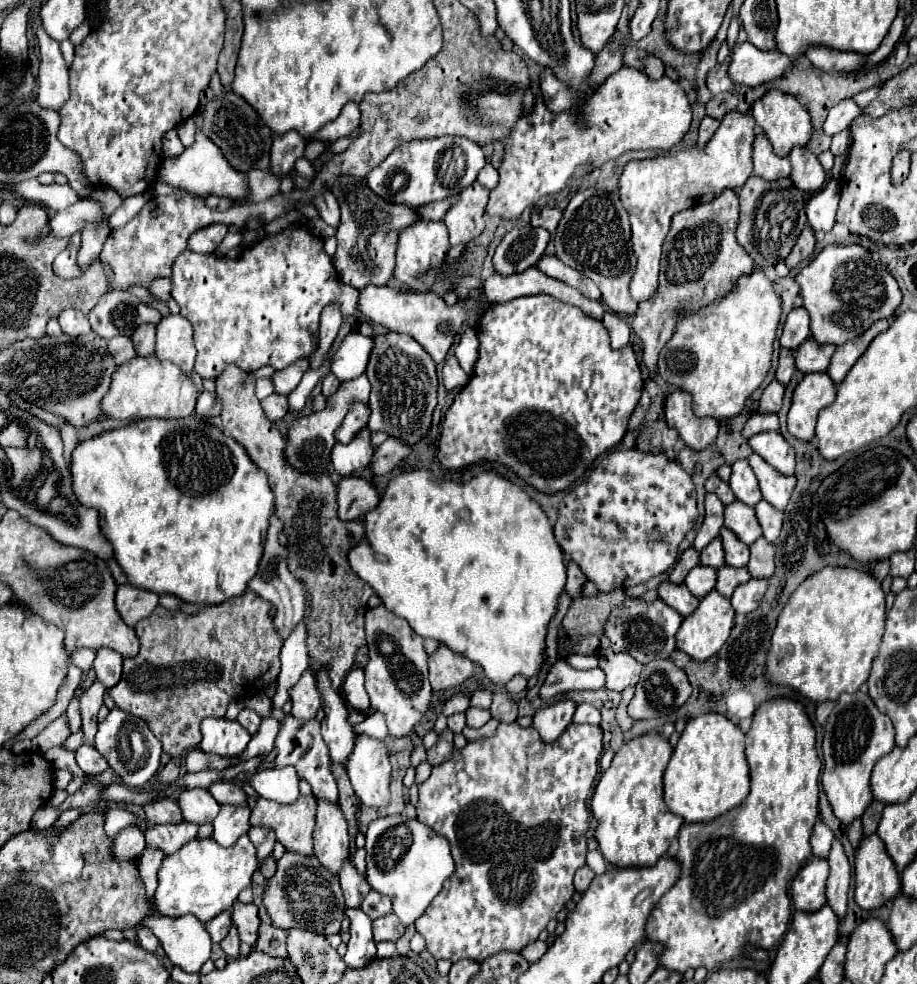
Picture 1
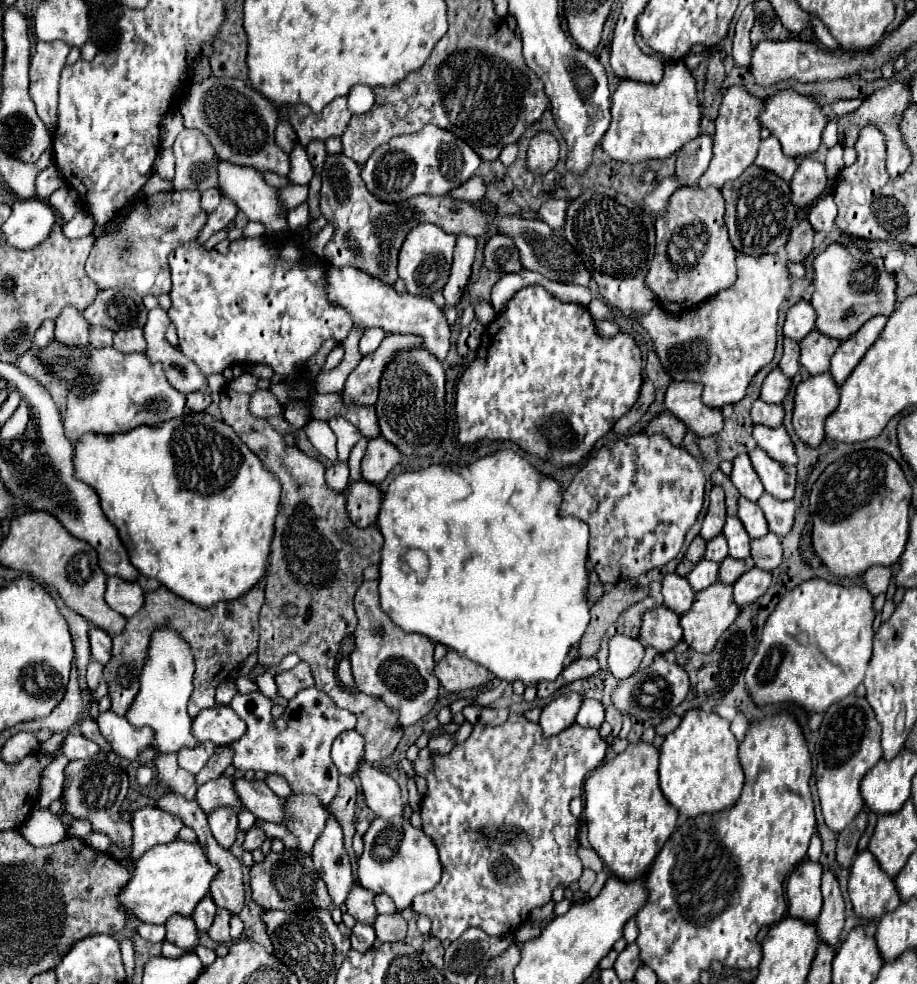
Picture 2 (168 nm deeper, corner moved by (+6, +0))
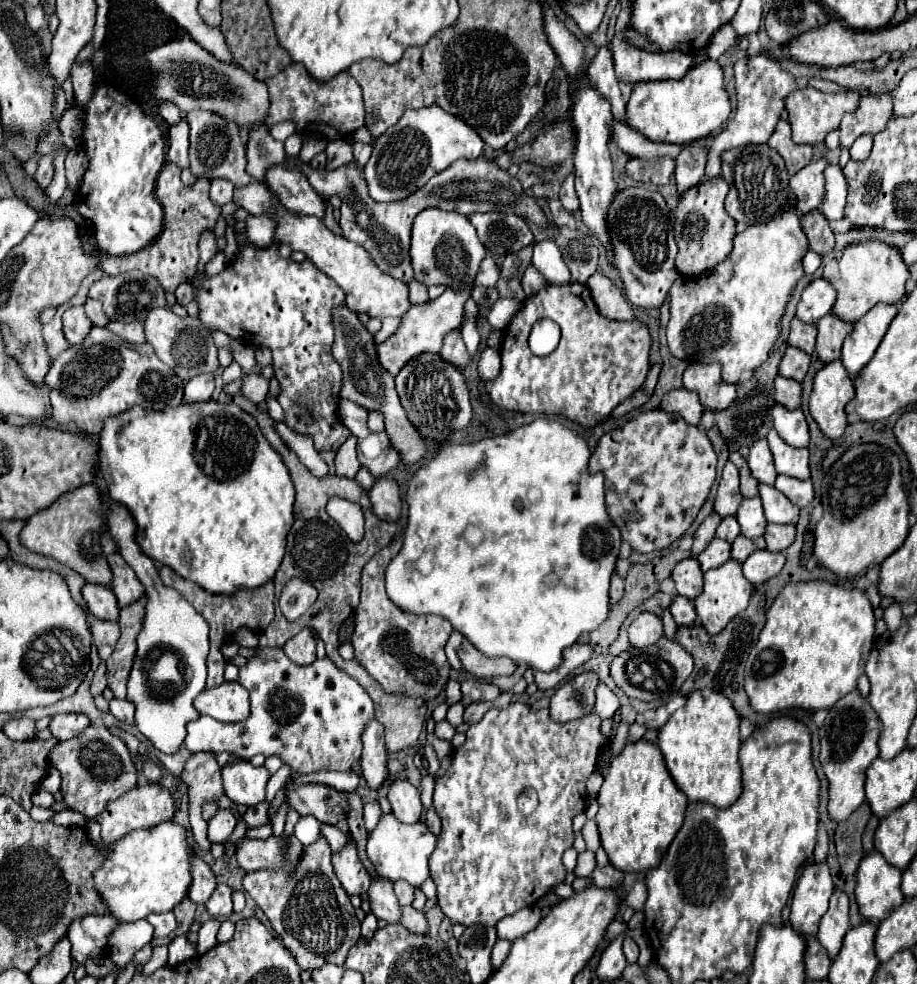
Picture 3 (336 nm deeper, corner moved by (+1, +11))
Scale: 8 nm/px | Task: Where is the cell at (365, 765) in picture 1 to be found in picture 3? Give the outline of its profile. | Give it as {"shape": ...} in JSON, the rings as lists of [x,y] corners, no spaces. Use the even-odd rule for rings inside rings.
{"shape":[[[407,779],[393,781],[389,785],[387,799],[391,803],[391,811],[401,823],[417,823],[421,819],[423,805],[419,801],[419,789],[413,787]]]}

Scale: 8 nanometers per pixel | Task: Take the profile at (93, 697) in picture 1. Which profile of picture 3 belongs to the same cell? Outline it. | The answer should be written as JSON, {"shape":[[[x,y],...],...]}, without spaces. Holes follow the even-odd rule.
{"shape":[[[91,619],[91,633],[93,633],[93,645],[99,651],[99,657],[103,661],[107,661],[119,639],[119,623]]]}

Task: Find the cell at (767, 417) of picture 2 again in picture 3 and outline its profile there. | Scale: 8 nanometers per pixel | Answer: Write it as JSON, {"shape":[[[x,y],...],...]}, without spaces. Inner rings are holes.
{"shape":[[[785,377],[775,379],[775,401],[785,409],[797,409],[801,405],[801,383]]]}

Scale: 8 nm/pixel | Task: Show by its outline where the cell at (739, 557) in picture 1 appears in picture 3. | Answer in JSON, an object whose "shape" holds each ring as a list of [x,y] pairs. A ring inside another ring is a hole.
{"shape":[[[759,497],[743,499],[735,517],[737,517],[739,525],[741,525],[741,535],[749,537],[749,539],[761,537],[765,527],[767,527],[767,521],[765,521]]]}

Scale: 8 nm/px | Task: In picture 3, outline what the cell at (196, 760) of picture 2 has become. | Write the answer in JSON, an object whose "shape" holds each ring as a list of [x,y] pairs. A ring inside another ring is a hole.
{"shape":[[[259,649],[259,655],[249,657],[247,665],[239,669],[239,675],[251,677],[251,691],[255,691],[255,695],[251,695],[251,715],[241,723],[221,723],[211,717],[199,717],[189,723],[185,747],[191,753],[227,751],[245,761],[259,753],[265,757],[279,755],[295,773],[301,775],[317,771],[351,771],[359,761],[359,735],[363,725],[373,719],[373,701],[353,677],[337,669],[329,659],[317,659],[307,667],[299,667],[285,657],[283,649]]]}

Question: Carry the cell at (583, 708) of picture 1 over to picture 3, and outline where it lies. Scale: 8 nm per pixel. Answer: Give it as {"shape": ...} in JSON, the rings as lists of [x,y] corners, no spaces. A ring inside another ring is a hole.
{"shape":[[[599,683],[595,697],[597,697],[597,699],[595,699],[595,707],[593,707],[593,711],[595,711],[601,719],[609,719],[609,717],[613,717],[615,711],[619,709],[619,699],[615,697],[615,693],[613,693],[607,685]]]}

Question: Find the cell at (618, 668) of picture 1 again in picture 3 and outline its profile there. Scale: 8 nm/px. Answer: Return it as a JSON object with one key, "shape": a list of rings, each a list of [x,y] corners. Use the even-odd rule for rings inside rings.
{"shape":[[[641,613],[629,625],[629,645],[635,649],[645,649],[649,645],[655,645],[661,637],[663,637],[661,619],[653,613]]]}

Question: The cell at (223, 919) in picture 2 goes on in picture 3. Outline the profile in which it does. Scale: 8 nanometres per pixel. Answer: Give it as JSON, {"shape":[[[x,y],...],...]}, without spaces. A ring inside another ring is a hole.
{"shape":[[[217,885],[215,893],[211,895],[211,899],[205,903],[207,913],[213,919],[227,919],[233,913],[233,905],[231,905],[231,887],[227,885]]]}

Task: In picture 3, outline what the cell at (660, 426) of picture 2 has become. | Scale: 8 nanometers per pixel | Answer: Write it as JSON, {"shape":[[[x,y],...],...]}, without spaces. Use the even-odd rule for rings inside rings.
{"shape":[[[687,389],[669,391],[661,401],[661,409],[665,409],[667,413],[681,415],[685,419],[685,423],[689,423],[689,425],[697,425],[701,419],[701,413],[703,413],[697,393],[687,391]]]}

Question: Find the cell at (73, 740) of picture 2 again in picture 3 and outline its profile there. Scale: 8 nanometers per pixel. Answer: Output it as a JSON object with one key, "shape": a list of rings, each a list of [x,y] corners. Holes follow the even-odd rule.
{"shape":[[[65,713],[65,715],[55,715],[49,729],[57,741],[67,741],[77,737],[89,727],[89,719],[81,713]]]}

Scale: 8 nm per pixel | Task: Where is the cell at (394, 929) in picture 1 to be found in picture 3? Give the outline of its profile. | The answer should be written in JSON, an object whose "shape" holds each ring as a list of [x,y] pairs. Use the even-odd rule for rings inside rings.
{"shape":[[[411,905],[401,909],[401,919],[399,919],[399,923],[405,925],[405,929],[409,929],[411,933],[427,933],[425,915],[423,915],[421,911],[413,909]]]}

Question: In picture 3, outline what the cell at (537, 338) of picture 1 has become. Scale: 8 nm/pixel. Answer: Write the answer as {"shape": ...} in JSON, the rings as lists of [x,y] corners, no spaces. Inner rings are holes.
{"shape":[[[547,283],[535,295],[523,301],[523,307],[515,313],[511,323],[503,329],[503,339],[499,347],[501,371],[493,381],[485,381],[485,393],[497,407],[505,411],[563,415],[565,419],[575,421],[581,427],[589,429],[603,423],[619,403],[623,403],[631,393],[635,393],[643,385],[649,371],[649,349],[651,349],[651,337],[649,337],[647,325],[637,319],[611,321],[601,317],[591,299],[587,285]],[[539,319],[551,319],[561,327],[561,341],[557,349],[547,357],[533,355],[527,345],[529,331]]]}

